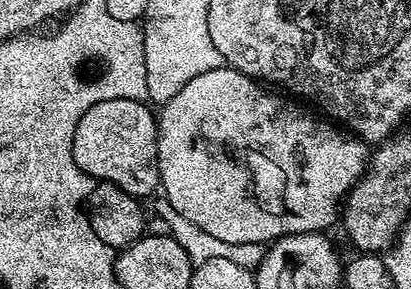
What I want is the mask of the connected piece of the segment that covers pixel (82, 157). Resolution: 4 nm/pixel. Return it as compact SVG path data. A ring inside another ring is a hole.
M111 99L89 107L81 115L73 135L73 159L96 182L108 181L134 197L147 199L160 188L157 147L139 145L139 133L121 133L119 113L111 113Z

